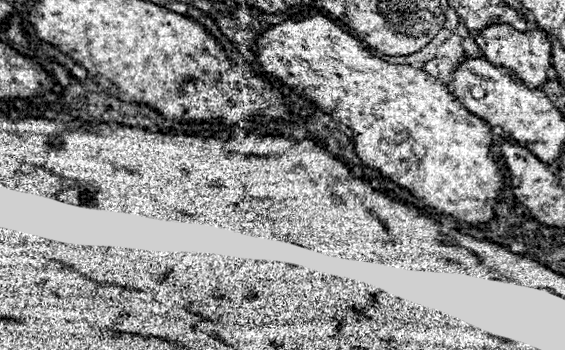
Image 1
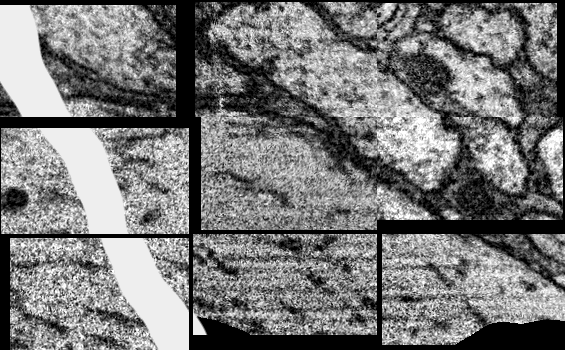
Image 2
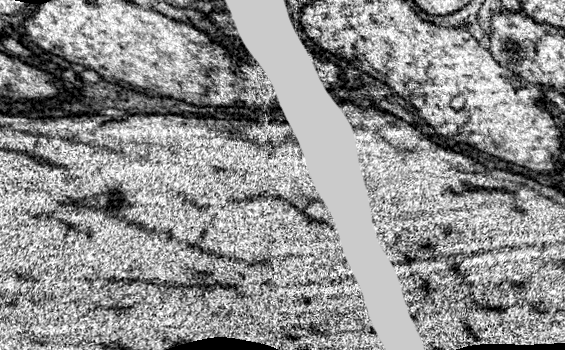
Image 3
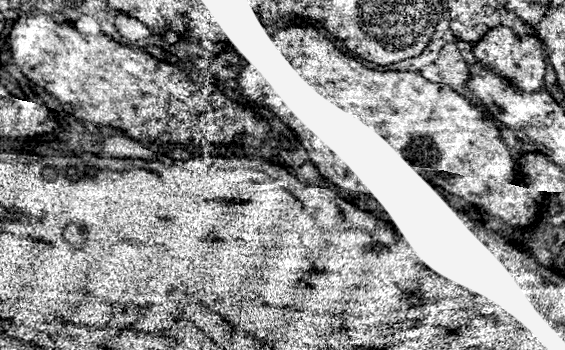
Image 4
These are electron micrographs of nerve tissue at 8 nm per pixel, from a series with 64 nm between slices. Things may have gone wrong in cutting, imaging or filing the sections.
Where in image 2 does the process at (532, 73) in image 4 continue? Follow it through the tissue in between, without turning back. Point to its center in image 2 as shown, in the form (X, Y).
(497, 33)

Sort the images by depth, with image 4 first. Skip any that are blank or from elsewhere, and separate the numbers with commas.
4, 1, 3, 2

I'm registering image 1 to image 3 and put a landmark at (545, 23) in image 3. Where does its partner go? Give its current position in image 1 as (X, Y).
(500, 62)

